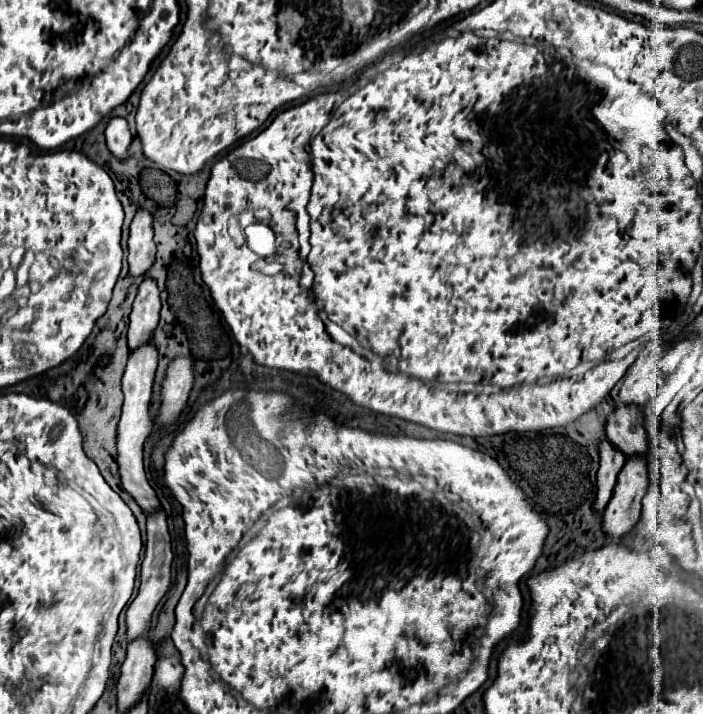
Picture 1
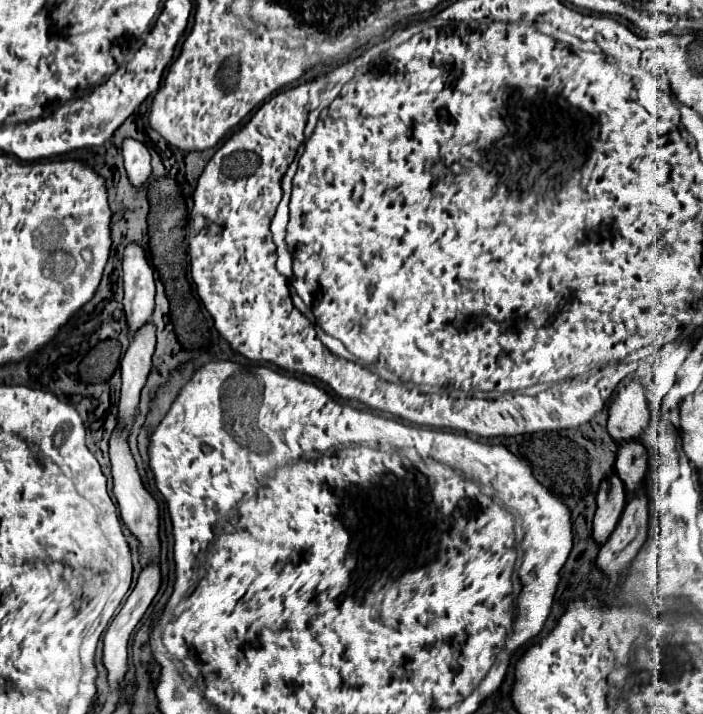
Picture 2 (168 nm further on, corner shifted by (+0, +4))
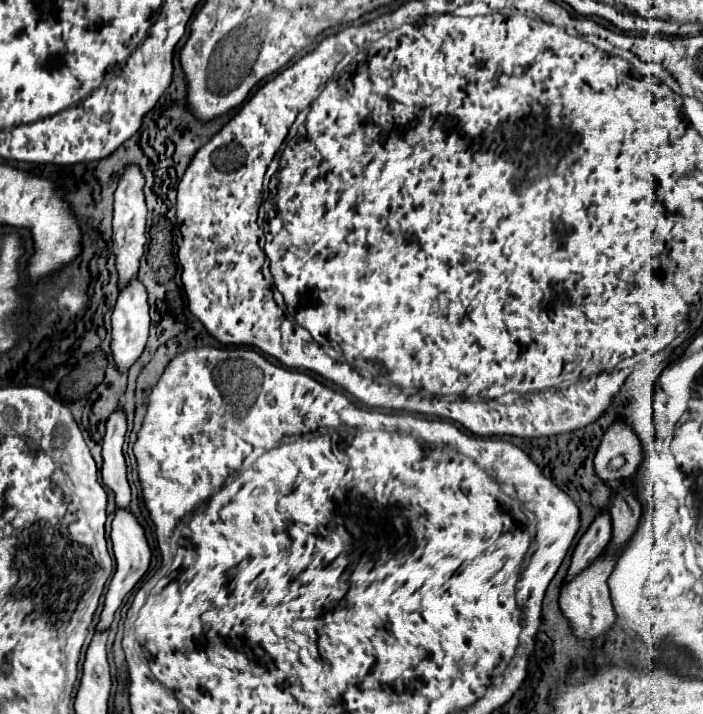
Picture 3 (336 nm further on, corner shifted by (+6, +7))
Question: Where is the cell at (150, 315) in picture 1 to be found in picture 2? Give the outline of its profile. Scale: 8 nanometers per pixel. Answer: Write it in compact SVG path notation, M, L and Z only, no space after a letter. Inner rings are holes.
M149 321L135 331L131 337L129 349L121 359L121 375L123 375L123 387L121 387L121 401L119 401L119 419L125 423L131 423L137 405L139 405L139 393L145 385L145 379L151 371L151 357L155 353L155 325Z

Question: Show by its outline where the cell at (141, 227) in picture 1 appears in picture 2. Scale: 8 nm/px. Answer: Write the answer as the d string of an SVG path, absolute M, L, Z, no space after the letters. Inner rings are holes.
M131 241L123 251L123 307L129 319L129 331L137 331L153 315L155 297L155 277L153 265L147 259L145 249Z

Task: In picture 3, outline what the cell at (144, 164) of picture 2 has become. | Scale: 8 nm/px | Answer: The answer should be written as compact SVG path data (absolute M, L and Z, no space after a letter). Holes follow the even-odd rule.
M127 166L123 172L123 178L119 182L119 188L115 192L115 216L113 216L113 252L115 252L115 262L117 262L117 286L119 290L127 288L129 282L137 276L139 270L139 260L145 252L147 244L147 206L143 198L143 184L145 178L139 172L137 166Z

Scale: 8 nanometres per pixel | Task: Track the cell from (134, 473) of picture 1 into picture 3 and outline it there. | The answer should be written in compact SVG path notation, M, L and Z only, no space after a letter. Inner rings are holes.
M117 510L115 520L113 520L113 530L111 530L111 542L113 542L113 554L115 554L115 560L117 560L117 570L111 578L111 584L109 584L109 590L107 590L107 596L105 596L105 606L103 606L103 612L101 612L101 620L95 628L97 634L109 630L115 610L121 606L123 598L135 588L135 584L143 578L143 574L149 568L149 560L151 560L151 550L147 546L145 532L139 526L139 522L135 520L135 516L131 514L131 510L125 510L125 512Z

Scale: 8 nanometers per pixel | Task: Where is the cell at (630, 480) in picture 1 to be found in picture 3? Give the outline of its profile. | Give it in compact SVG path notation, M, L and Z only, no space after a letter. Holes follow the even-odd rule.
M599 556L585 572L575 576L575 580L571 580L569 584L565 584L561 588L559 608L561 608L563 616L567 618L571 632L583 642L595 640L595 638L607 634L611 630L611 626L615 624L615 612L613 612L613 604L609 600L609 588L607 588L607 578L613 572L615 562L617 562L617 556L611 556L611 558Z

